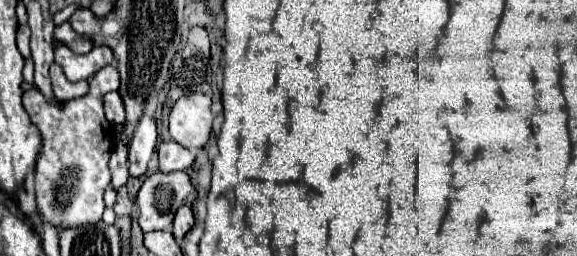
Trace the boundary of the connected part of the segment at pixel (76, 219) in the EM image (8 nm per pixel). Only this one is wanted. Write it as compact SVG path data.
M105 66L91 78L89 92L81 98L51 102L37 88L23 94L23 106L43 134L43 150L35 172L37 210L43 222L57 230L97 224L103 216L103 194L111 178L107 162L115 142L115 128L103 112L103 98L105 94L119 90L119 84L117 70Z

